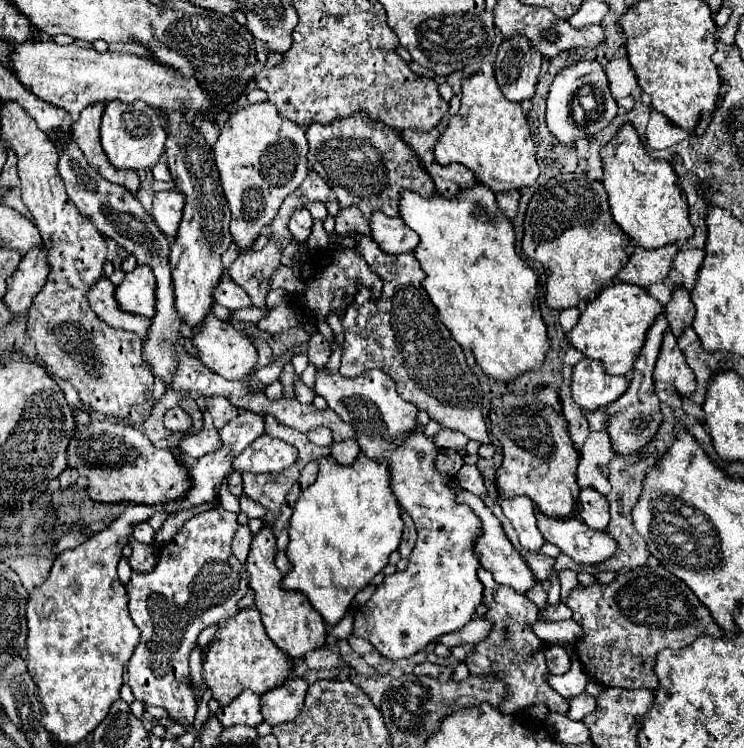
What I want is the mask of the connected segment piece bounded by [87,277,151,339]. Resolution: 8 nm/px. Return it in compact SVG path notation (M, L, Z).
M103 277L103 281L95 281L91 293L87 293L87 301L89 301L91 309L103 321L107 321L111 327L125 329L125 331L133 331L141 339L147 337L147 331L149 331L151 321L147 317L131 315L131 313L121 311L117 307L117 301L115 301L115 285L107 277Z

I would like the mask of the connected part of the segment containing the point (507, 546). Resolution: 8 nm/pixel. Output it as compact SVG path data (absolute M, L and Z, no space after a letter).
M453 487L453 489L455 489L457 501L469 505L469 507L473 509L473 513L475 513L475 515L479 517L479 521L481 521L483 533L475 539L475 555L479 557L479 565L481 565L483 569L491 571L491 573L493 573L493 579L495 579L499 585L513 587L513 589L519 591L519 593L527 593L527 589L533 587L535 577L533 577L531 569L527 567L527 563L521 559L521 555L519 555L519 553L515 551L515 547L511 545L511 541L507 539L507 535L505 535L505 531L503 531L499 519L491 513L491 509L485 507L485 503L483 503L477 495L473 495L473 493L465 491L465 489L457 489L457 487Z

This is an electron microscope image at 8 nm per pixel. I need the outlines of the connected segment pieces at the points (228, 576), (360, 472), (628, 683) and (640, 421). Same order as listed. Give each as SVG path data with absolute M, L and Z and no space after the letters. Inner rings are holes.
M215 507L195 515L183 525L183 529L175 535L175 539L161 549L155 569L149 573L133 571L131 583L127 585L129 611L135 625L141 631L141 639L127 663L127 675L129 675L127 683L137 701L141 701L143 705L163 707L167 711L167 717L183 725L187 731L193 729L195 713L197 713L197 703L189 687L191 681L189 653L195 647L197 637L205 627L209 625L221 627L223 621L227 621L239 611L237 603L245 597L249 589L249 573L245 571L243 563L239 563L237 557L231 553L231 539L237 527L239 527L237 513L229 513L223 507Z
M359 455L355 465L343 467L327 457L319 459L319 475L315 483L301 489L299 499L293 507L289 521L289 545L287 559L291 571L281 579L281 587L289 591L301 591L311 601L313 609L321 613L327 625L335 625L349 611L349 605L357 591L371 583L371 579L383 571L389 561L389 555L397 551L403 535L403 521L399 517L399 505L389 487L387 467L371 461L369 457Z
M663 565L635 567L619 573L607 585L577 585L567 597L567 607L573 611L573 621L583 629L583 637L575 643L579 661L587 675L603 687L655 689L659 681L653 665L661 649L681 649L691 645L701 633L723 635L707 607L703 605L701 611L701 601L693 591Z
M661 313L651 329L647 331L647 337L645 337L645 343L643 343L643 349L639 353L639 357L635 359L635 365L633 365L633 379L629 383L629 389L615 401L607 407L607 431L609 431L609 437L611 437L611 443L613 443L613 449L619 451L619 453L633 453L633 451L639 451L641 447L645 447L657 433L659 425L661 425L661 409L659 409L659 399L657 395L653 393L653 367L655 367L655 361L657 361L657 355L659 355L659 349L661 349L661 339L663 339L663 333L667 331L667 319L665 315Z

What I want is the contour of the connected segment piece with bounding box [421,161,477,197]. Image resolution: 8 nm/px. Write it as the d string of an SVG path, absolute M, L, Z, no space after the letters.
M421 161L421 165L427 169L427 173L431 173L437 191L445 197L453 197L459 189L477 185L475 175L463 165L439 165L435 161L433 163Z

